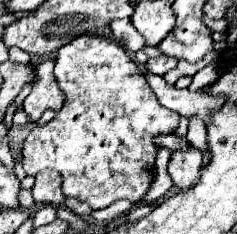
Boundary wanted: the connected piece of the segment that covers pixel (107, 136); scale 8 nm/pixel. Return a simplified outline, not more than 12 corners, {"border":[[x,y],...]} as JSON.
{"border":[[56,52],[64,104],[22,166],[90,206],[140,202],[180,114],[128,52]]}

